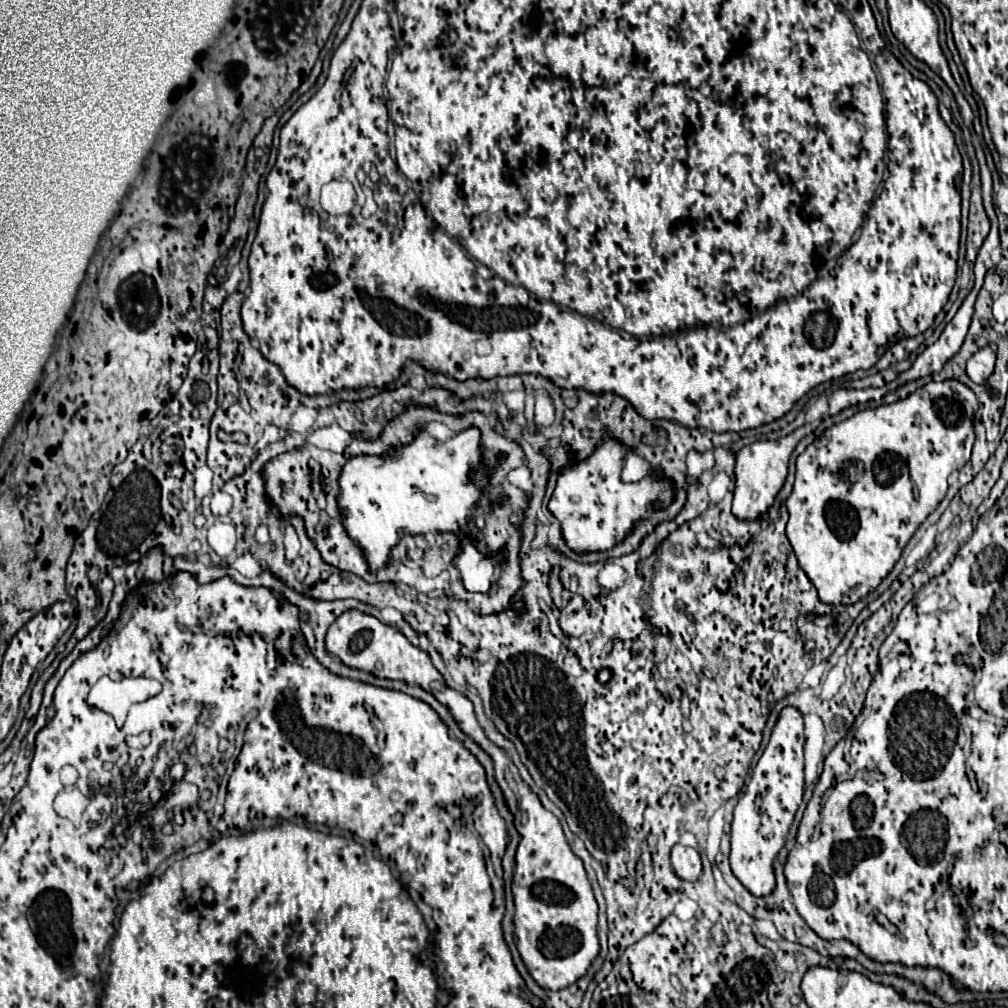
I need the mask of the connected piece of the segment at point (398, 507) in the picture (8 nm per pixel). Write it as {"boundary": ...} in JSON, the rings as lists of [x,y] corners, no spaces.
{"boundary":[[[475,426],[461,430],[443,444],[431,438],[427,430],[419,430],[411,444],[395,446],[383,456],[353,456],[343,464],[337,506],[347,536],[361,548],[371,572],[391,564],[391,550],[403,536],[453,532],[459,538],[459,552],[451,564],[461,572],[465,590],[487,594],[493,588],[497,570],[507,560],[505,548],[499,548],[497,554],[485,554],[477,548],[479,538],[463,532],[463,526],[473,520],[481,490],[489,486],[491,478],[491,470],[479,470],[485,460],[479,442],[481,432]]]}

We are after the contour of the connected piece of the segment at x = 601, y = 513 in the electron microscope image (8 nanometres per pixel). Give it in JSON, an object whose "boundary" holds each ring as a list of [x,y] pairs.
{"boundary":[[[603,442],[603,446],[599,446],[591,458],[569,466],[559,476],[549,510],[561,520],[563,538],[575,552],[609,550],[647,510],[671,504],[671,486],[667,486],[667,482],[659,482],[653,474],[637,484],[623,484],[619,480],[625,456],[627,450],[623,450],[619,442]]]}

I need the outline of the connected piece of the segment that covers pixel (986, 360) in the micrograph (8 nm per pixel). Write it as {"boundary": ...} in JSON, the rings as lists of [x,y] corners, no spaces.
{"boundary":[[[985,346],[981,350],[977,350],[969,362],[967,362],[967,376],[975,382],[975,384],[985,384],[989,380],[989,376],[993,374],[993,368],[995,368],[995,360],[997,360],[997,354]]]}

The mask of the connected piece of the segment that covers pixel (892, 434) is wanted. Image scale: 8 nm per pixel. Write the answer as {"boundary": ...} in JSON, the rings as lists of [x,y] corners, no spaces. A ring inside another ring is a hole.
{"boundary":[[[959,380],[929,382],[903,400],[861,410],[833,424],[797,456],[795,484],[787,498],[787,538],[799,566],[815,584],[825,604],[853,604],[875,590],[891,572],[919,524],[945,498],[949,474],[969,460],[975,440],[975,412],[977,398],[973,390]],[[851,464],[861,464],[863,472],[853,476]]]}

